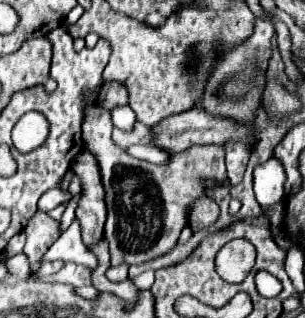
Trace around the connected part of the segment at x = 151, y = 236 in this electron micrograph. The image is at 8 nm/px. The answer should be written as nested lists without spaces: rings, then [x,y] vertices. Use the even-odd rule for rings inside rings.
[[[98,104],[90,108],[90,116],[86,116],[86,124],[82,126],[82,140],[100,166],[106,190],[108,220],[104,236],[110,244],[110,262],[112,266],[122,262],[144,264],[168,254],[176,246],[180,232],[188,226],[192,202],[206,196],[204,182],[214,180],[224,184],[228,180],[224,147],[216,144],[190,146],[184,152],[172,154],[168,164],[152,164],[122,152],[112,140],[112,130],[110,112]]]

